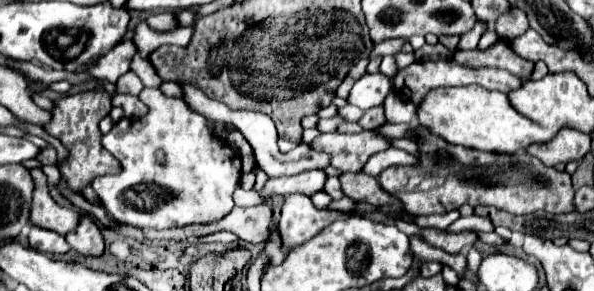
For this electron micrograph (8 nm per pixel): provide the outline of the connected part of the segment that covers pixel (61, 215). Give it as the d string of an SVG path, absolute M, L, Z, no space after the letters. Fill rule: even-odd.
M32 169L30 173L32 173L32 181L34 181L30 221L42 229L50 229L50 231L56 231L58 235L66 235L68 231L72 231L78 225L78 221L80 221L78 211L60 207L50 197L46 175L42 173L42 169Z

